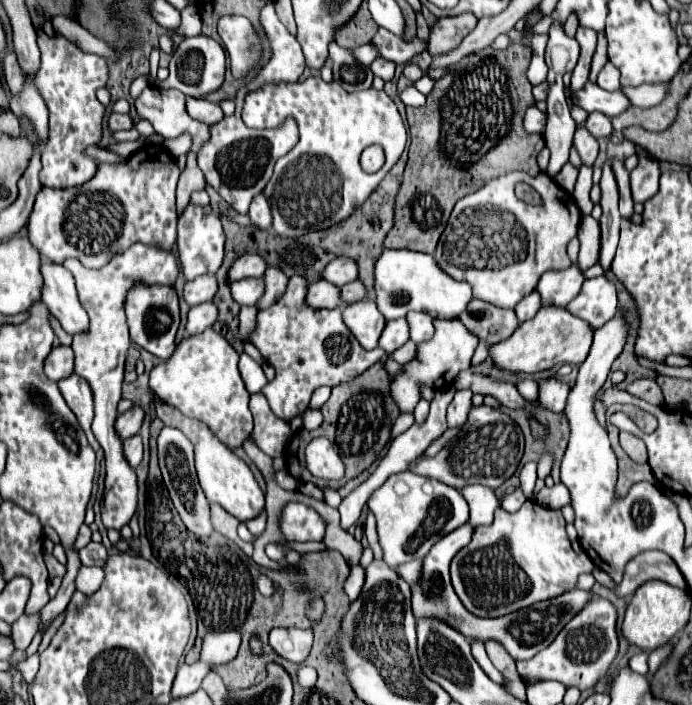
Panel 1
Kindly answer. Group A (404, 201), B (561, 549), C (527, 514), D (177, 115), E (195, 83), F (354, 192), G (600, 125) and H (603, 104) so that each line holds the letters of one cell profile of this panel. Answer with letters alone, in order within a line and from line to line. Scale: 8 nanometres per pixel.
A
B C
D
E
F
G
H

